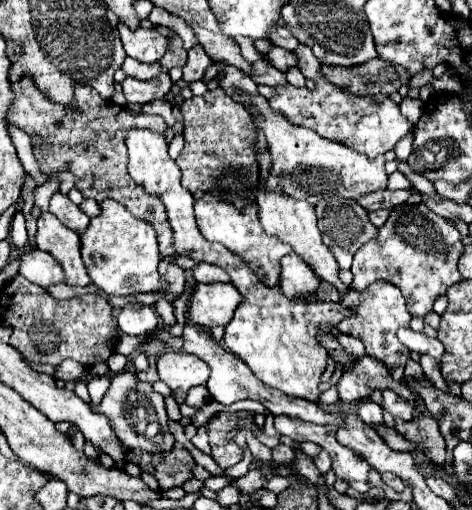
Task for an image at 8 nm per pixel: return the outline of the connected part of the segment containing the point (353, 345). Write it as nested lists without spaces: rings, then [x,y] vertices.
[[[338,334],[338,342],[350,352],[350,354],[354,354],[354,356],[362,356],[364,354],[364,344],[360,344],[360,340],[356,340],[356,338],[352,338],[352,336],[348,336],[348,334]]]

